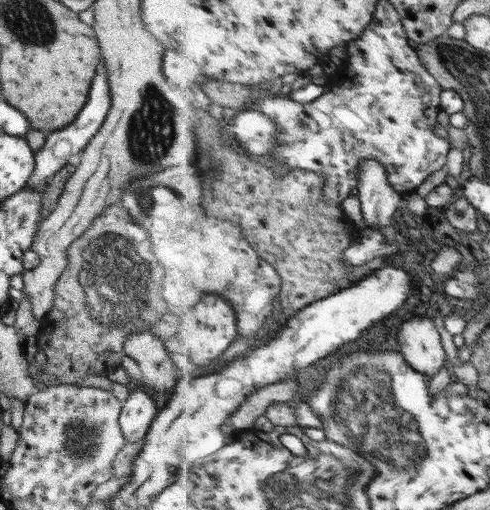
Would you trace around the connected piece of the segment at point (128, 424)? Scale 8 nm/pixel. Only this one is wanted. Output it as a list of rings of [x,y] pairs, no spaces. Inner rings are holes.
[[[140,386],[130,390],[127,399],[121,403],[119,426],[127,443],[144,439],[158,409],[152,397]]]

